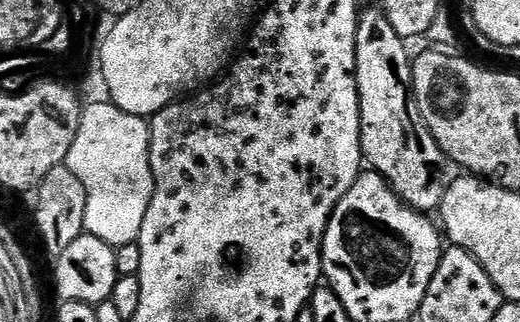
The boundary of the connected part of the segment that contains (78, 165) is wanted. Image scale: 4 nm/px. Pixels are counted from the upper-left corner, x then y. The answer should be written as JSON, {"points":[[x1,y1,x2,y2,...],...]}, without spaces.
{"points":[[110,100,84,105,79,115,77,136,73,140,73,148,69,148,65,164,73,176,85,184,84,231,116,248,138,242,141,224,145,224,145,212,149,212,155,191,148,119,133,116,117,108]]}

